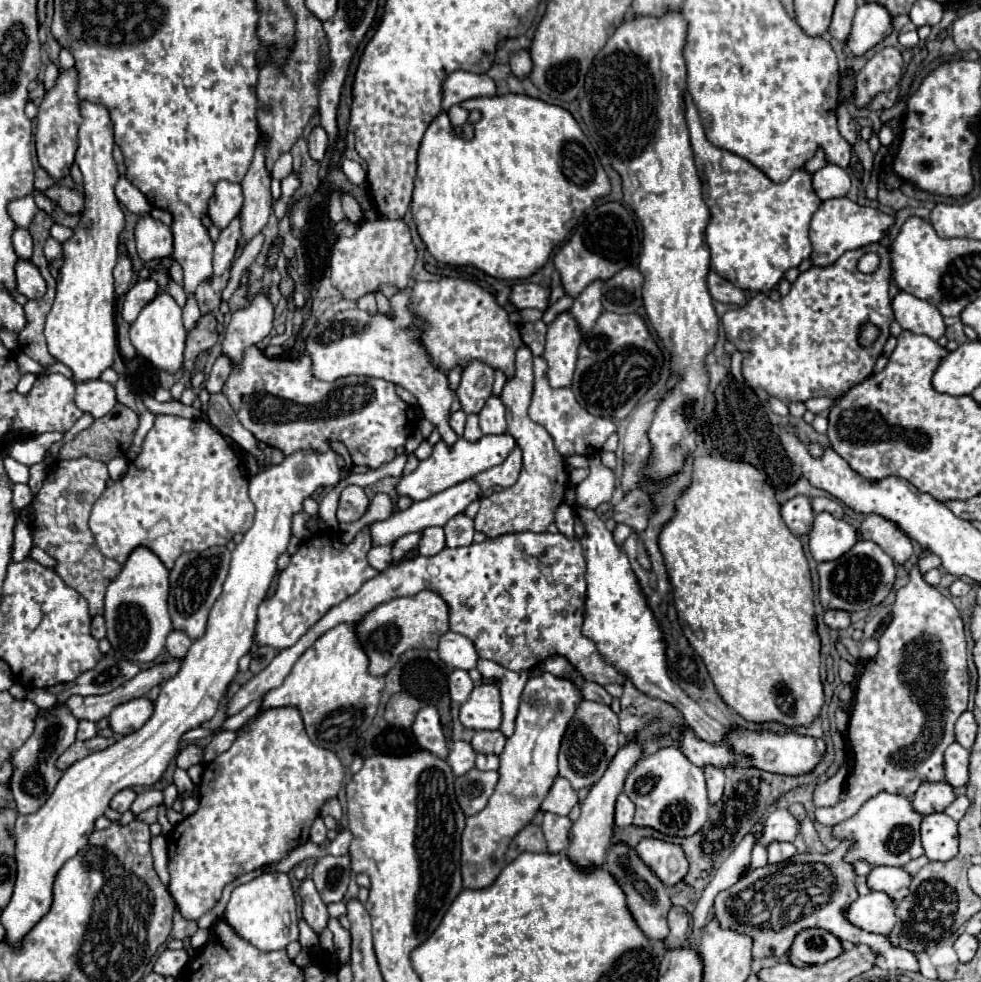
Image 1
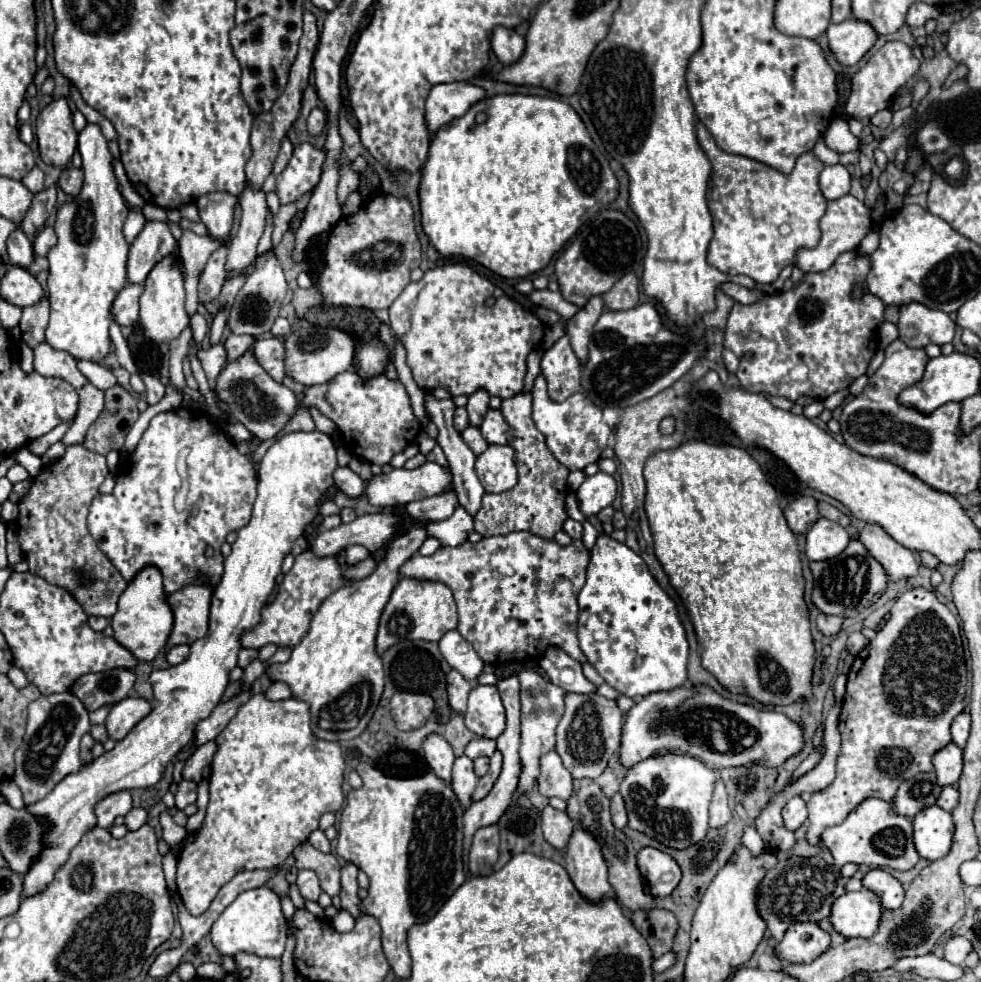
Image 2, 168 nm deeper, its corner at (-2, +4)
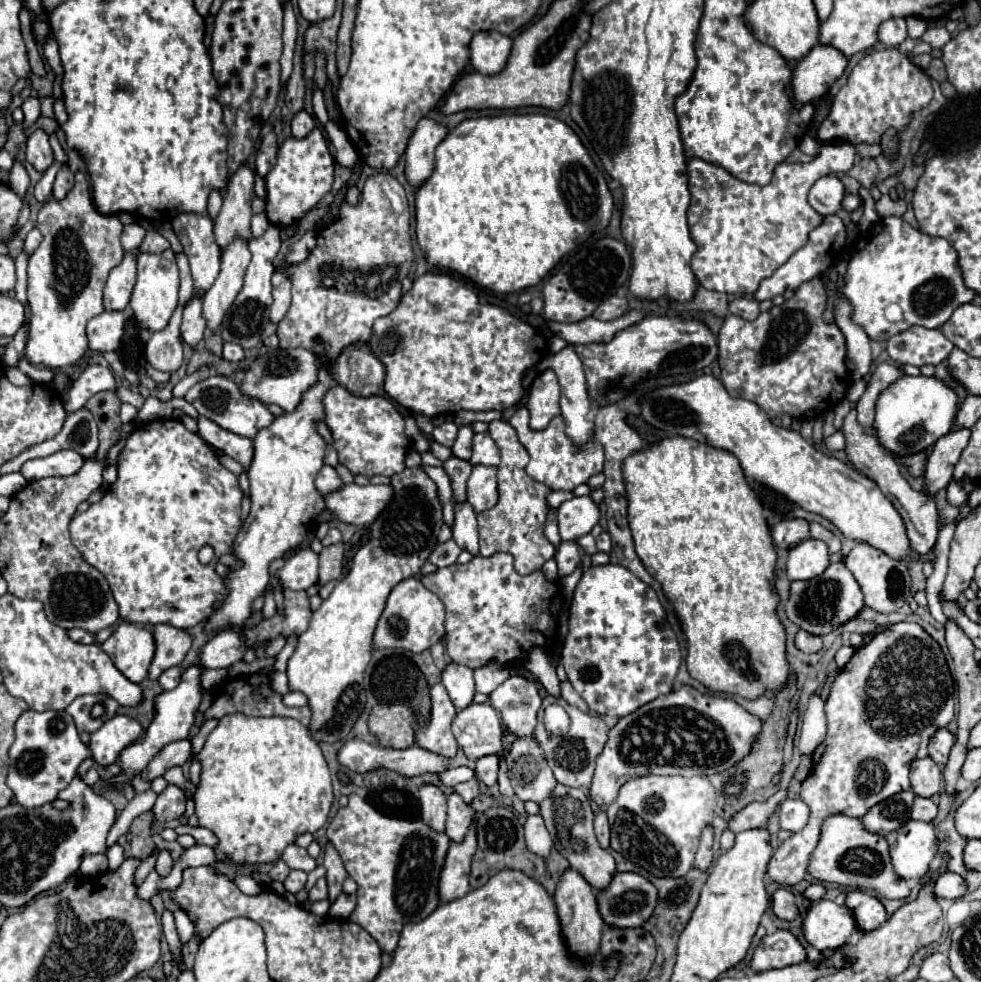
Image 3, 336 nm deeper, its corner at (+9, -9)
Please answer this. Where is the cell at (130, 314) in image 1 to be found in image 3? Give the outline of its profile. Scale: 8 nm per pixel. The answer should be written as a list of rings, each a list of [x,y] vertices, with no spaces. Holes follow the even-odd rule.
[[[104,311],[98,317],[94,317],[86,327],[90,349],[100,353],[118,349],[124,333],[124,323],[126,323],[124,311]]]

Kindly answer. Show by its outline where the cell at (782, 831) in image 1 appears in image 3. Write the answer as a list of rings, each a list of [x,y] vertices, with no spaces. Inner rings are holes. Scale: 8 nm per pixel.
[[[786,799],[780,805],[780,829],[796,833],[800,831],[808,821],[808,807],[804,801]]]

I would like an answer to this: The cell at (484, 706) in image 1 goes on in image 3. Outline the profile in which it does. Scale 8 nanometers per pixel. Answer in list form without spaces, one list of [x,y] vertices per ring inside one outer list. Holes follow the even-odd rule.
[[[472,703],[458,711],[452,721],[452,733],[468,759],[480,759],[502,751],[500,717],[490,703]]]

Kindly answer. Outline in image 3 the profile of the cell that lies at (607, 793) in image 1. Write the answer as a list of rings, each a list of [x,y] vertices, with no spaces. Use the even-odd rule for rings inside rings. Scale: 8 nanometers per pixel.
[[[568,867],[558,881],[556,893],[554,893],[554,901],[558,907],[558,917],[562,923],[562,933],[566,937],[566,943],[570,947],[570,951],[578,957],[588,957],[592,959],[598,953],[600,947],[600,931],[602,931],[602,915],[598,913],[598,899],[594,889],[590,887],[590,883],[572,867]]]

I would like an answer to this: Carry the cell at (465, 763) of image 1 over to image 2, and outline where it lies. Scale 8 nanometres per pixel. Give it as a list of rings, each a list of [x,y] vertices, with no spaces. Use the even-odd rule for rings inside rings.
[[[459,756],[453,764],[453,792],[457,794],[457,800],[459,804],[467,810],[473,800],[471,800],[471,794],[475,792],[475,786],[477,786],[477,776],[473,772],[473,762],[467,758],[467,756]]]

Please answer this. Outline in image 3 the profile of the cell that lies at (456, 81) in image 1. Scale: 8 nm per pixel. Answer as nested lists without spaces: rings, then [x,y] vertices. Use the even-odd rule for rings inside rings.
[[[422,117],[418,121],[408,147],[406,147],[406,179],[418,187],[424,179],[430,177],[434,169],[434,149],[446,137],[448,127],[430,119]]]

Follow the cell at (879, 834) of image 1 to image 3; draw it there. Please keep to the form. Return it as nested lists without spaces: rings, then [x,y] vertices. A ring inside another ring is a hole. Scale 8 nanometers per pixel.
[[[832,815],[822,823],[822,835],[818,847],[810,857],[808,873],[824,883],[836,883],[840,887],[874,889],[888,899],[904,899],[910,895],[910,887],[902,877],[894,873],[890,865],[890,847],[882,835],[864,829],[862,821],[846,815]]]

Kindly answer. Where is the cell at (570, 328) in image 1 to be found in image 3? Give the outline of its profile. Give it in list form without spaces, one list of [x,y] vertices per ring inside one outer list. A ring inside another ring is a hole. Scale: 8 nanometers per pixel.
[[[552,369],[542,371],[534,379],[526,405],[530,409],[532,429],[544,429],[552,417],[560,415],[560,385]]]

